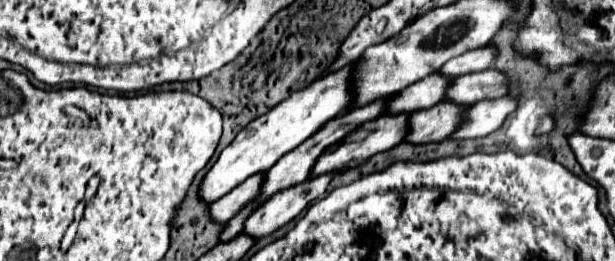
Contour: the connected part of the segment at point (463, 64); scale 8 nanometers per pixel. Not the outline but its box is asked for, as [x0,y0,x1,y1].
[440,45,496,77]

